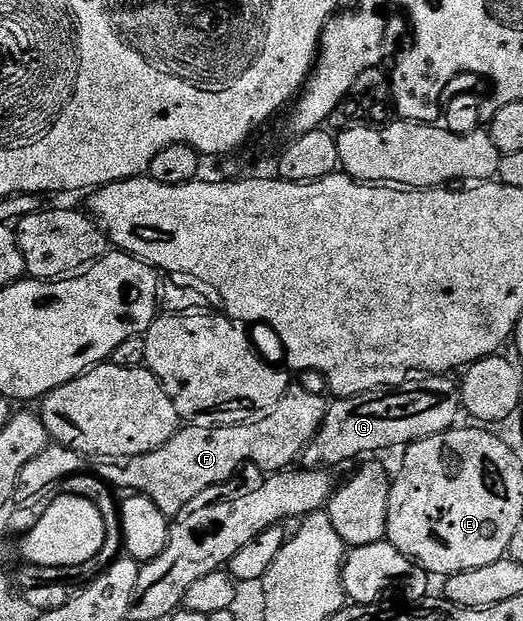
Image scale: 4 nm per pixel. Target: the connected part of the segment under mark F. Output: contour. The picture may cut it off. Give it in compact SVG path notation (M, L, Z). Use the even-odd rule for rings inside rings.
M291 386L286 389L284 398L263 420L257 420L254 424L237 424L236 426L224 426L223 428L205 428L204 426L179 427L171 440L164 442L156 450L148 454L136 454L135 456L121 456L115 460L103 463L100 477L103 483L111 489L123 488L123 493L147 496L167 518L176 518L181 512L187 511L195 502L201 501L202 496L209 488L230 480L237 474L238 468L245 464L255 464L262 471L262 474L273 474L291 467L293 460L297 461L302 453L312 442L312 438L320 430L320 426L326 417L328 400L309 392L306 388Z

